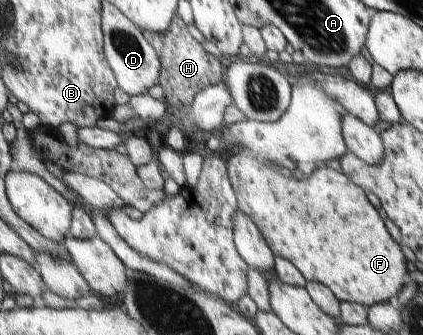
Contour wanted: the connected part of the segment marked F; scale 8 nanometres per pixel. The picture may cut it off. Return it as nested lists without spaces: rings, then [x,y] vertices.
[[[247,150],[230,154],[227,167],[239,208],[254,220],[274,254],[297,266],[306,277],[306,282],[323,284],[339,301],[358,303],[366,308],[376,303],[386,303],[398,294],[406,276],[404,254],[384,228],[378,212],[366,200],[364,190],[344,173],[320,165],[306,178],[306,182],[296,182],[296,179],[286,178],[281,168],[273,168],[272,164]]]

